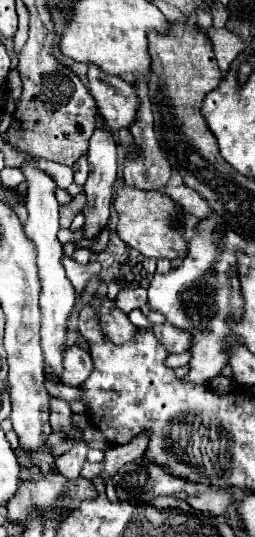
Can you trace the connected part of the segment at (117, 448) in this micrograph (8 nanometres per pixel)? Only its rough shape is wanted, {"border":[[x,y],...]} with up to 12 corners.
{"border":[[138,433],[124,445],[106,451],[102,477],[112,477],[122,465],[142,457],[150,433]]}

